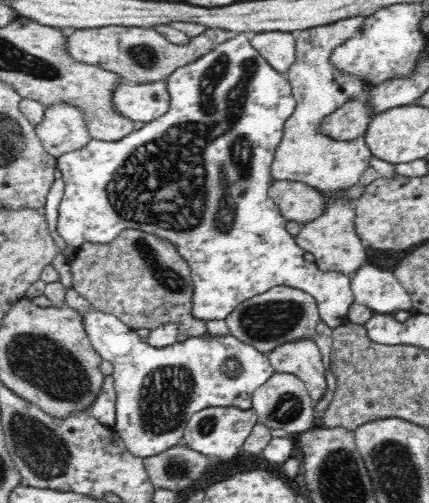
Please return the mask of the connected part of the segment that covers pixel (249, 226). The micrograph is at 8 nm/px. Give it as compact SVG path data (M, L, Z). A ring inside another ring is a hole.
M238 33L238 36L232 38L232 40L225 40L214 49L196 63L181 67L168 76L166 81L168 83L168 92L170 93L170 108L168 108L168 112L164 116L146 123L144 128L137 129L135 132L130 133L129 136L124 136L124 139L106 141L91 138L88 144L80 148L80 150L67 152L57 158L56 164L62 170L62 179L64 179L64 196L62 202L60 202L58 233L60 233L60 237L64 239L68 246L76 248L87 242L109 243L126 229L144 231L172 240L178 246L178 252L188 261L188 265L192 270L192 279L194 279L194 296L192 296L194 310L192 310L192 313L194 313L194 317L206 319L207 321L224 320L247 298L266 292L276 285L284 285L285 287L300 289L312 295L317 302L321 320L331 329L338 328L347 320L349 306L355 301L353 290L350 286L351 277L342 273L321 272L315 263L307 262L303 255L305 251L300 248L296 239L288 233L286 229L287 220L282 216L278 205L274 203L274 199L270 198L268 194L268 190L274 181L271 175L271 166L276 156L276 150L280 148L282 137L285 136L285 125L288 123L288 118L292 116L292 112L296 108L296 99L293 97L291 84L285 74L272 68L255 50L244 33ZM160 146L164 146L164 148L170 146L170 152L166 152L168 156L164 156L160 160L152 158L152 150L154 150L154 154L162 152ZM202 188L206 190L204 194L208 196L206 202L198 202L198 192Z

